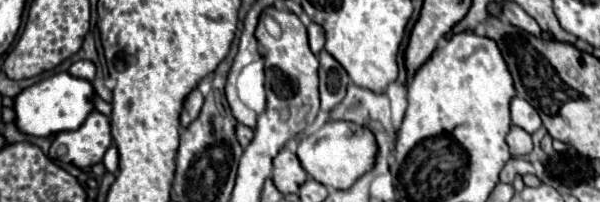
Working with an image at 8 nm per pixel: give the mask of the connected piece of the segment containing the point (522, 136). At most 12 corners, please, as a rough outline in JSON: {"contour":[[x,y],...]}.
{"contour":[[517,125],[507,135],[513,157],[533,149],[531,135]]}

